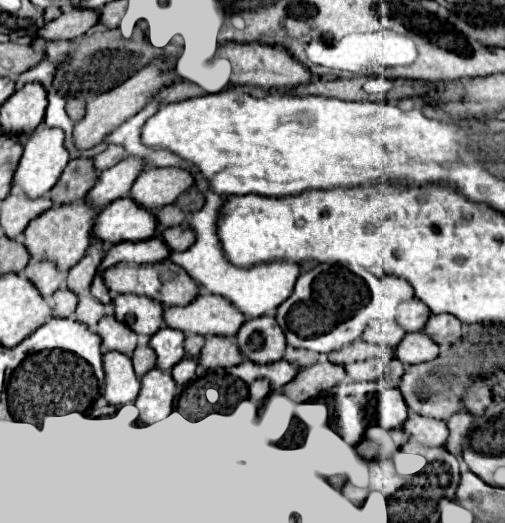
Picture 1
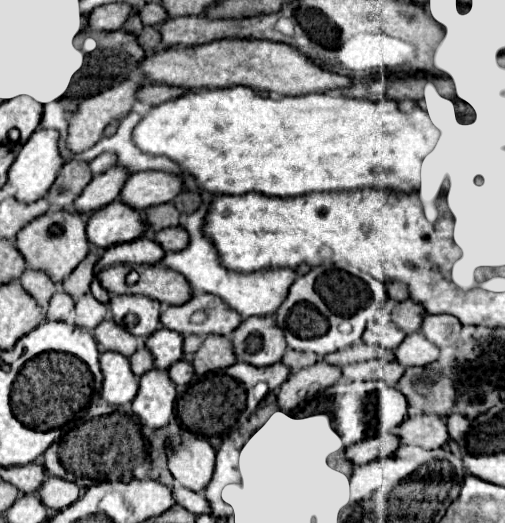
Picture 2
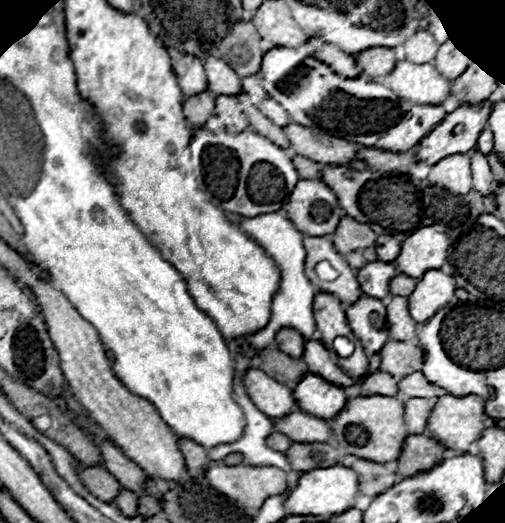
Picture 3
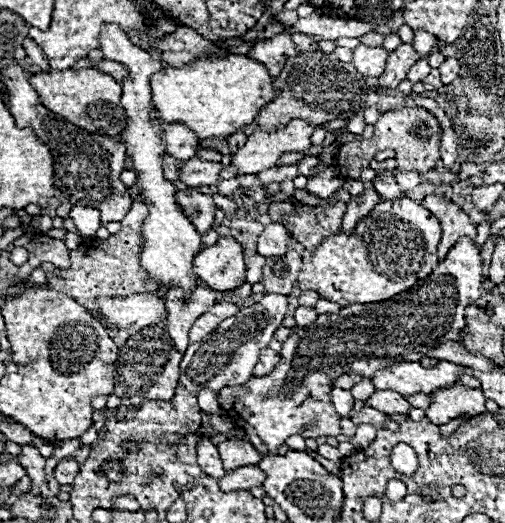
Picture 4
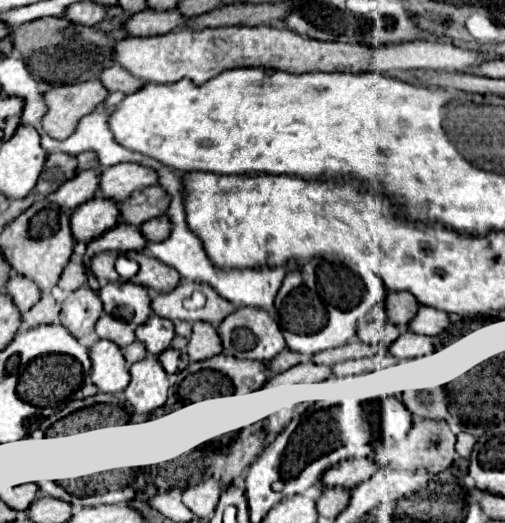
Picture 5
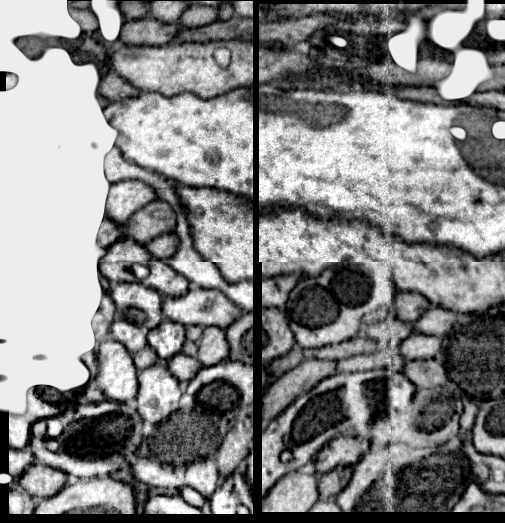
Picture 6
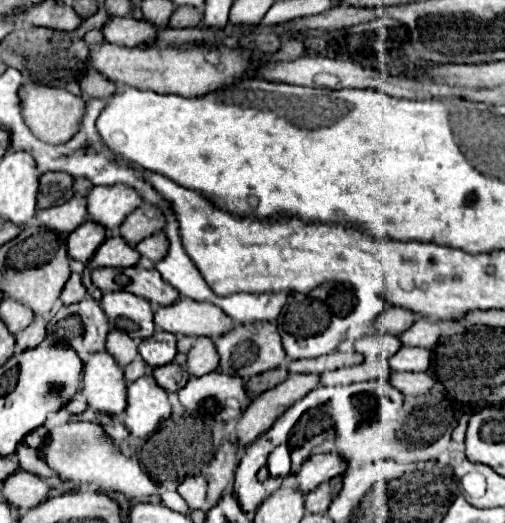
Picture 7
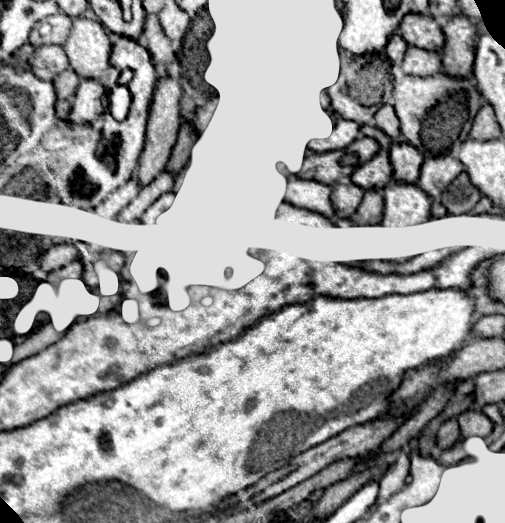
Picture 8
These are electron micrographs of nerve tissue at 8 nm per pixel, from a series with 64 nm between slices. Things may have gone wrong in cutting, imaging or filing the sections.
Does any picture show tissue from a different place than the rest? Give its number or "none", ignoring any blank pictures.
4

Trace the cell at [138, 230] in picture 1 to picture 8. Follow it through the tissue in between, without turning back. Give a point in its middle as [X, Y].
[406, 161]

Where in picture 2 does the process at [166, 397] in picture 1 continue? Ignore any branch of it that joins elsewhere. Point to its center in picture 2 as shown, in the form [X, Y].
[155, 405]

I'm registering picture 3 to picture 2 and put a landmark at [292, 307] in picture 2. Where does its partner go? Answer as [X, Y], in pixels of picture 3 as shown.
[263, 202]

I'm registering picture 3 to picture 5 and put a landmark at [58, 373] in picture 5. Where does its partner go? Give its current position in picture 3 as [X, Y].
[467, 334]

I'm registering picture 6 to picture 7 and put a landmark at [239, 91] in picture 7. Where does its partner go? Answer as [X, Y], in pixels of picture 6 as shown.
[245, 91]

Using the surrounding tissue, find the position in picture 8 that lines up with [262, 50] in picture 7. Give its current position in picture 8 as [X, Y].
[361, 455]

